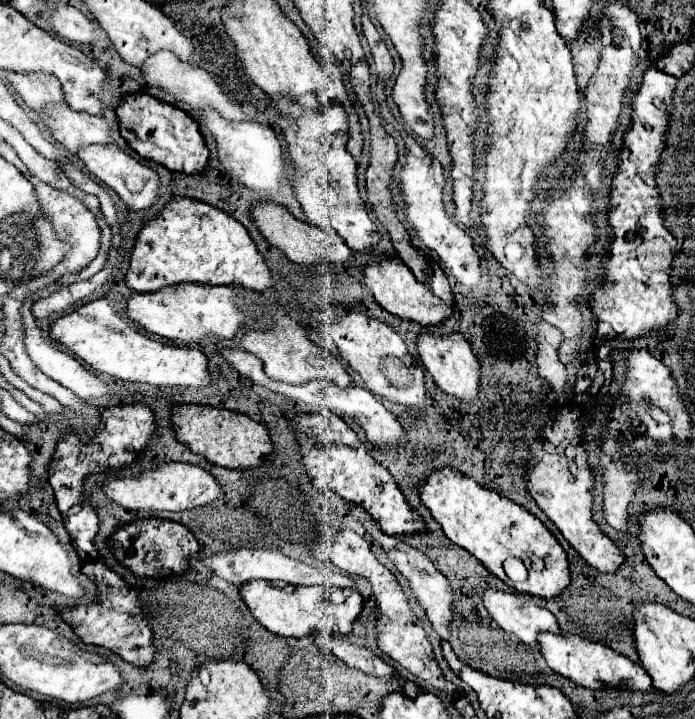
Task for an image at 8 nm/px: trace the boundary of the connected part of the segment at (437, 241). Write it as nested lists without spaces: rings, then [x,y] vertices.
[[[406,143],[406,163],[400,173],[400,193],[402,193],[402,203],[406,205],[404,209],[404,221],[418,233],[422,243],[436,251],[446,269],[466,287],[474,287],[480,281],[480,259],[472,247],[472,237],[456,225],[444,209],[442,203],[442,189],[446,185],[442,165],[436,159],[430,159],[428,151],[420,147],[418,143]]]

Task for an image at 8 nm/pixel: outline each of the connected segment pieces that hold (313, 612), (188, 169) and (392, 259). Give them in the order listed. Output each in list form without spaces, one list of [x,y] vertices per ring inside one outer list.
[[[246,581],[240,585],[238,595],[248,605],[252,617],[268,631],[284,637],[304,637],[314,629],[330,629],[336,635],[352,631],[354,619],[362,611],[362,597],[354,589],[340,589],[340,601],[328,599],[328,587],[304,587],[284,581]]]
[[[130,93],[130,95],[124,95],[122,101],[118,103],[116,117],[118,117],[120,135],[140,157],[156,161],[166,169],[182,171],[188,175],[200,173],[206,169],[208,149],[204,145],[204,139],[198,131],[196,121],[182,109],[146,93]]]
[[[378,255],[372,263],[362,267],[362,275],[366,281],[366,287],[374,295],[376,303],[382,305],[386,311],[400,319],[416,321],[422,327],[434,327],[446,321],[446,317],[452,313],[452,289],[448,285],[448,279],[444,271],[428,257],[432,265],[432,279],[430,283],[420,283],[412,271],[398,259],[398,255]]]

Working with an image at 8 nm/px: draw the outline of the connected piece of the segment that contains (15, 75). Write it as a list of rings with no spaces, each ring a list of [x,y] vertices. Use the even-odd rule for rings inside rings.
[[[4,71],[2,75],[10,81],[10,85],[22,97],[22,101],[34,111],[40,111],[40,109],[48,107],[50,103],[64,99],[60,83],[56,81],[56,77],[52,73]]]

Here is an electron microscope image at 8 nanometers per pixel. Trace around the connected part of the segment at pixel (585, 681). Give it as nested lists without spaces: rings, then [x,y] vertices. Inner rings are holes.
[[[538,633],[538,647],[542,657],[546,659],[548,667],[554,669],[556,673],[572,679],[574,683],[588,687],[588,689],[598,689],[600,685],[626,685],[628,689],[640,691],[640,693],[656,693],[656,689],[650,683],[650,677],[644,673],[644,669],[636,663],[632,663],[628,657],[620,655],[618,651],[610,649],[608,645],[594,641],[592,637],[586,635],[576,635],[576,633]]]

